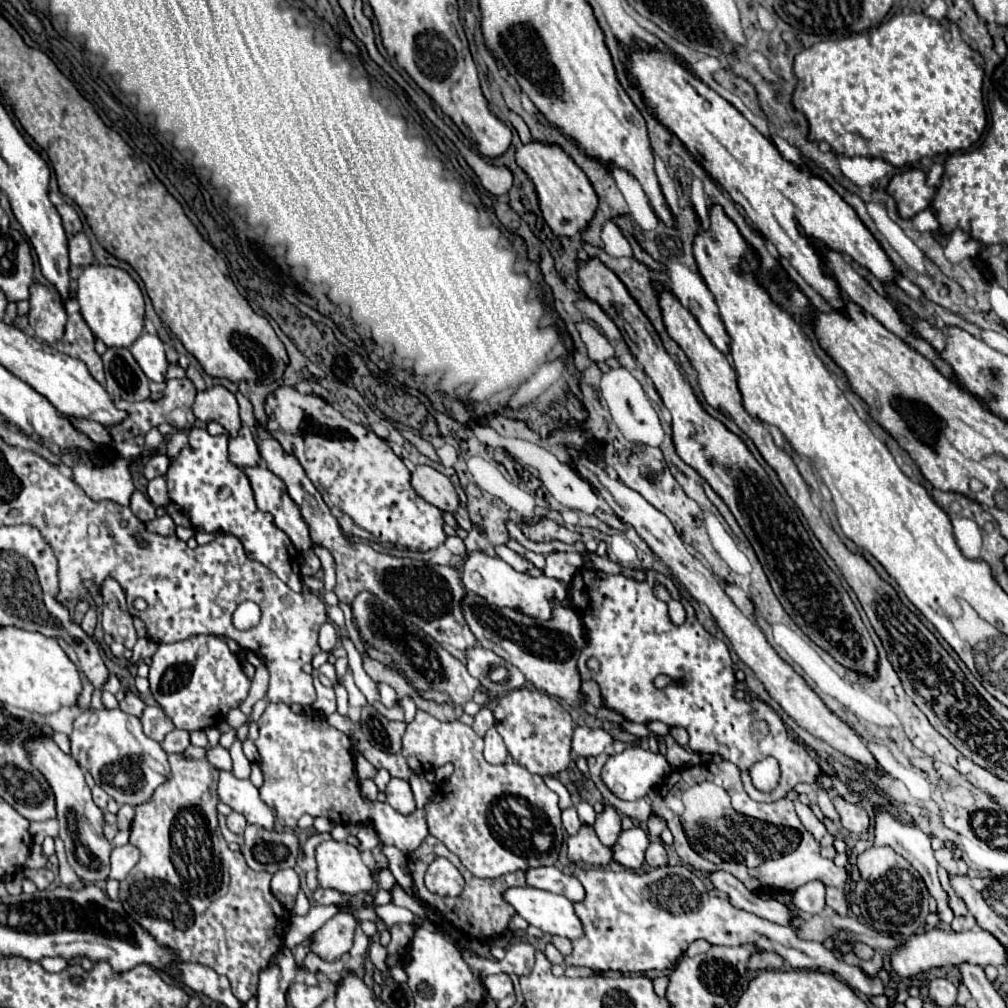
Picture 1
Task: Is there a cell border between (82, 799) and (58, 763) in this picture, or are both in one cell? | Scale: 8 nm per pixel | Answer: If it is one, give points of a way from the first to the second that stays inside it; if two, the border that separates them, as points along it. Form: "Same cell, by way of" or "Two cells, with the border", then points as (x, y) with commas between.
Same cell, by way of (66, 782)

